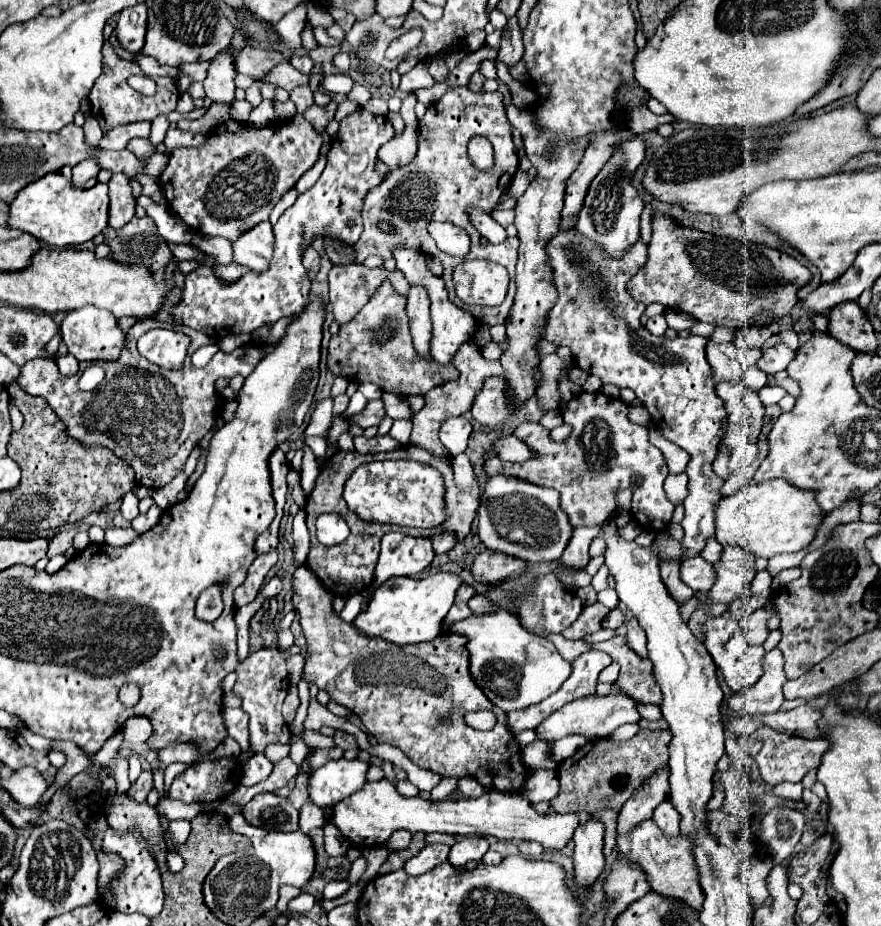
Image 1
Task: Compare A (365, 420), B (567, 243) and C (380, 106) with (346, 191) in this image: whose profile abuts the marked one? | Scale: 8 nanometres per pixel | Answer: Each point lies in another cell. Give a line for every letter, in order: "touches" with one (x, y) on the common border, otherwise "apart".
A: apart
B: apart
C: touches (374, 113)

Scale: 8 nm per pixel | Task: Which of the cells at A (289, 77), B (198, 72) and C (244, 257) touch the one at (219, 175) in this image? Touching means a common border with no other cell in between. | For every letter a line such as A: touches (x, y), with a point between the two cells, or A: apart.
A: touches (298, 86)
B: apart
C: touches (249, 228)

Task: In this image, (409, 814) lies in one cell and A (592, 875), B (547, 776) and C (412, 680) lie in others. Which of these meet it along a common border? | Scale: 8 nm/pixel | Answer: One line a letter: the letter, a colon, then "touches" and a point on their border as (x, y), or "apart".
A: touches (574, 831)
B: touches (525, 798)
C: touches (504, 791)

